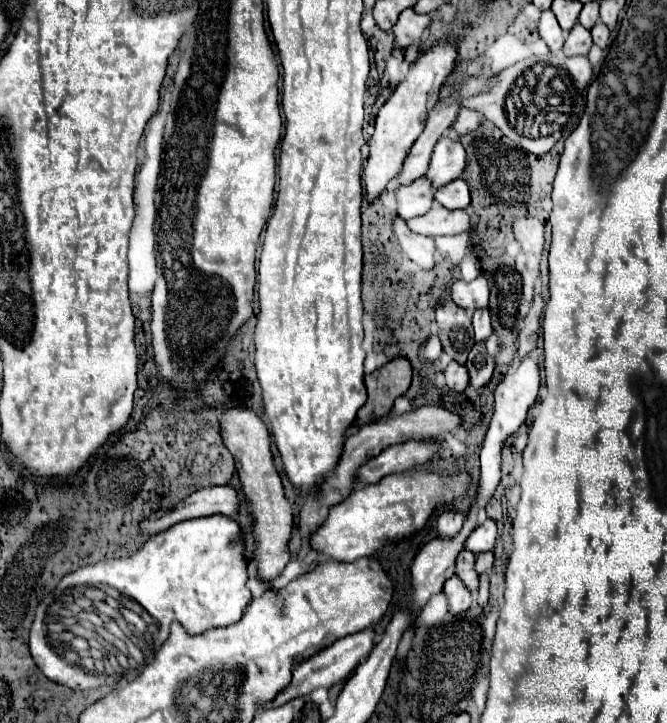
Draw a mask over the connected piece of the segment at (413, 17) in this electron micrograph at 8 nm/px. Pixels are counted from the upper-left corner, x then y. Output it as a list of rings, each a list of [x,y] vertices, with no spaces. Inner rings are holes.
[[[412,9],[402,11],[400,19],[392,27],[392,33],[394,33],[396,43],[400,47],[408,47],[414,39],[418,39],[424,33],[424,29],[428,27],[428,23],[430,23],[430,17],[428,15],[418,15]]]

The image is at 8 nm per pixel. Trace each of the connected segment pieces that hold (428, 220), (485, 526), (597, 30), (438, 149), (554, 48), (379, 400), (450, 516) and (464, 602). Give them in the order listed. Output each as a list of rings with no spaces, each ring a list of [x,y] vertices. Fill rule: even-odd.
[[[434,203],[432,209],[426,215],[410,219],[406,225],[414,233],[430,235],[430,237],[436,237],[436,235],[460,235],[460,233],[468,231],[470,217],[462,209],[450,211],[450,209],[442,207],[440,203]]]
[[[486,519],[480,527],[476,527],[470,533],[470,537],[464,543],[464,549],[474,551],[474,555],[478,555],[484,551],[492,551],[494,541],[496,541],[496,523],[492,519]]]
[[[596,23],[596,27],[594,29],[590,29],[592,31],[592,39],[594,39],[594,43],[598,45],[598,47],[606,47],[608,45],[608,35],[610,35],[610,29],[604,25],[604,23]]]
[[[442,135],[434,147],[430,167],[424,177],[432,179],[434,189],[438,189],[462,173],[464,159],[466,159],[466,151],[460,139],[450,139],[448,135]]]
[[[542,11],[538,31],[540,31],[540,37],[546,41],[546,45],[550,47],[552,53],[558,53],[562,49],[562,45],[564,45],[564,31],[560,29],[560,25],[558,25],[558,21],[556,21],[552,11]]]
[[[394,357],[374,373],[368,373],[364,383],[368,389],[368,401],[358,411],[356,425],[378,421],[392,411],[394,401],[404,395],[412,383],[412,365],[406,357]]]
[[[444,511],[438,517],[436,529],[438,529],[440,537],[452,539],[454,535],[458,535],[458,531],[462,529],[462,525],[464,525],[464,515],[460,511]]]
[[[454,575],[444,583],[444,595],[450,605],[450,613],[458,615],[470,607],[470,591],[462,585],[462,581]]]

